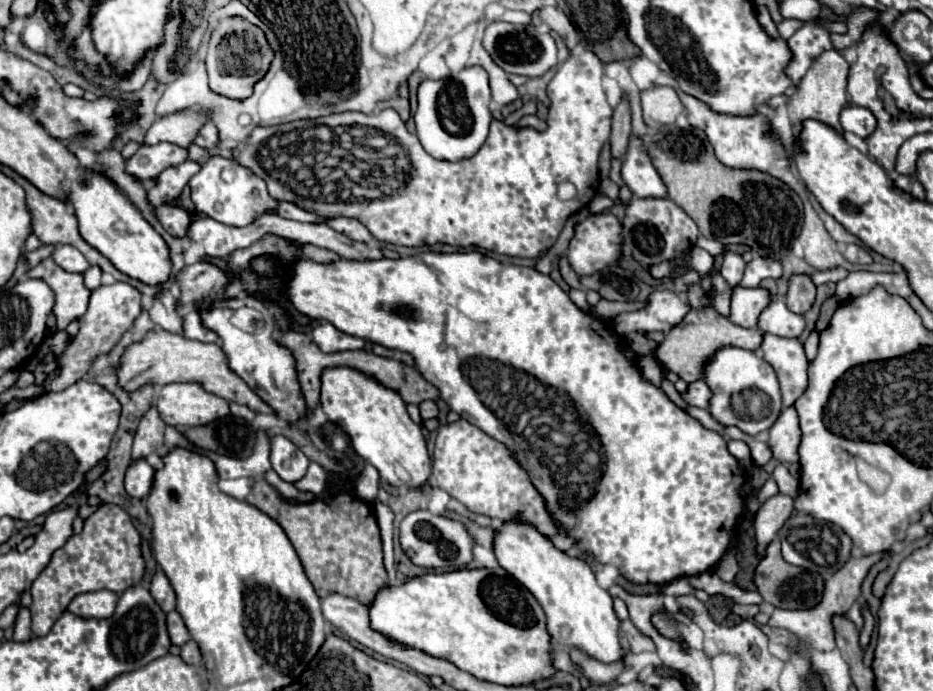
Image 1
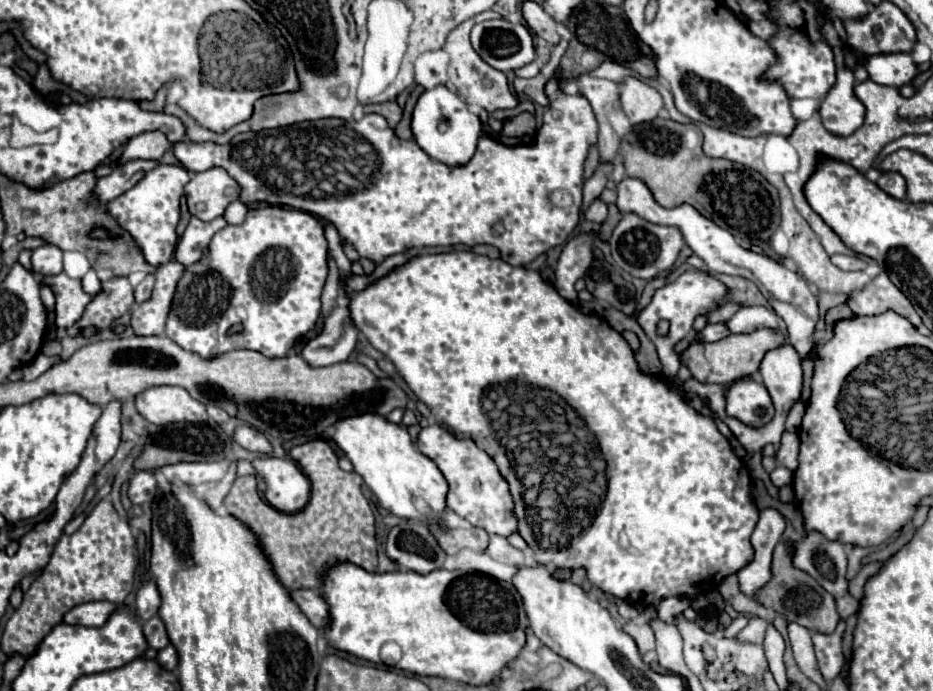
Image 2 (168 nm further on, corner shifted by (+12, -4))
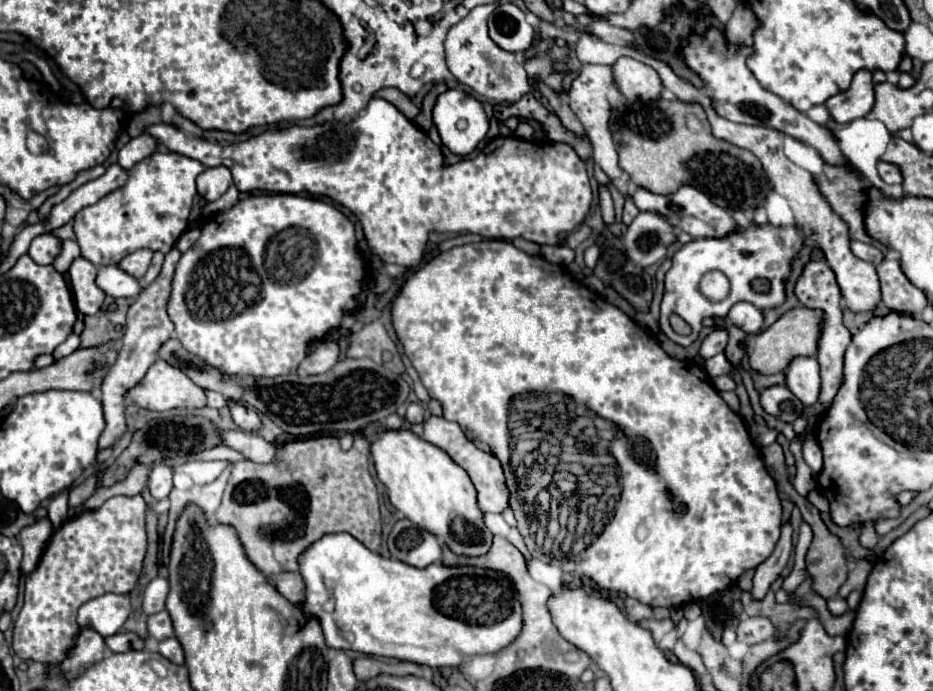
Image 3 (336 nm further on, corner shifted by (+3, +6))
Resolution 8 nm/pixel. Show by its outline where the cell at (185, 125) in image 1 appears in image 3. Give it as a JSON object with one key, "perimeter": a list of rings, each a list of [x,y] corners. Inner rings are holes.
{"perimeter":[[[141,134],[137,138],[131,138],[121,150],[119,150],[119,164],[129,170],[133,168],[139,160],[145,160],[147,156],[151,156],[157,148],[157,140],[149,134]]]}

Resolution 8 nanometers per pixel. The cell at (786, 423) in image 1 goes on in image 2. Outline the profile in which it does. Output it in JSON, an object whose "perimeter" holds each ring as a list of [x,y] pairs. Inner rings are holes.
{"perimeter":[[[784,432],[782,440],[776,448],[776,462],[788,470],[796,470],[798,466],[798,434],[796,432]]]}

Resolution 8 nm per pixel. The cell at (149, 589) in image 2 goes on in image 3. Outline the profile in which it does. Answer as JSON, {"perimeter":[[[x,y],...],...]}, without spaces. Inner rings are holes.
{"perimeter":[[[157,576],[155,580],[151,580],[143,592],[143,612],[149,616],[165,610],[167,594],[169,594],[169,582],[165,578]]]}

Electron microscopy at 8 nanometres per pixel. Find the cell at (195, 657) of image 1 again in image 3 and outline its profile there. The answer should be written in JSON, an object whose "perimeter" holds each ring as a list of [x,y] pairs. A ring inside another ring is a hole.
{"perimeter":[[[167,638],[159,642],[159,654],[165,656],[167,660],[171,660],[173,664],[185,664],[185,656],[183,656],[183,648],[179,644],[177,638]]]}

